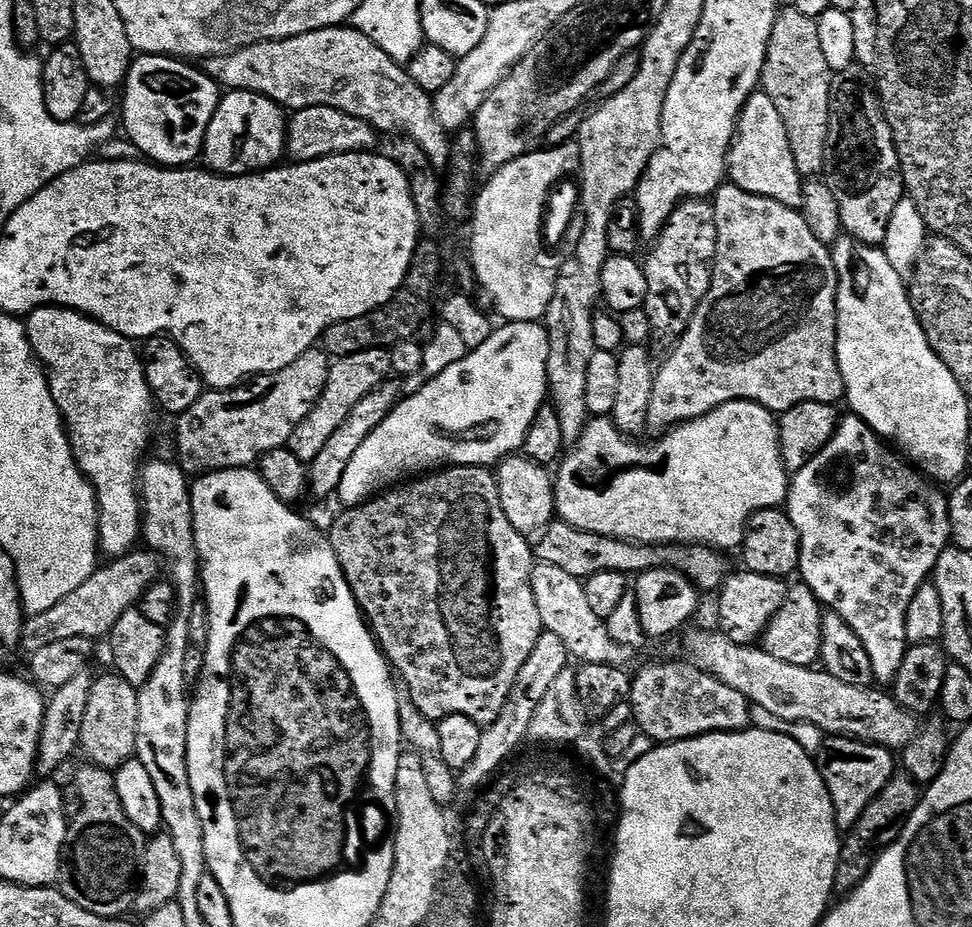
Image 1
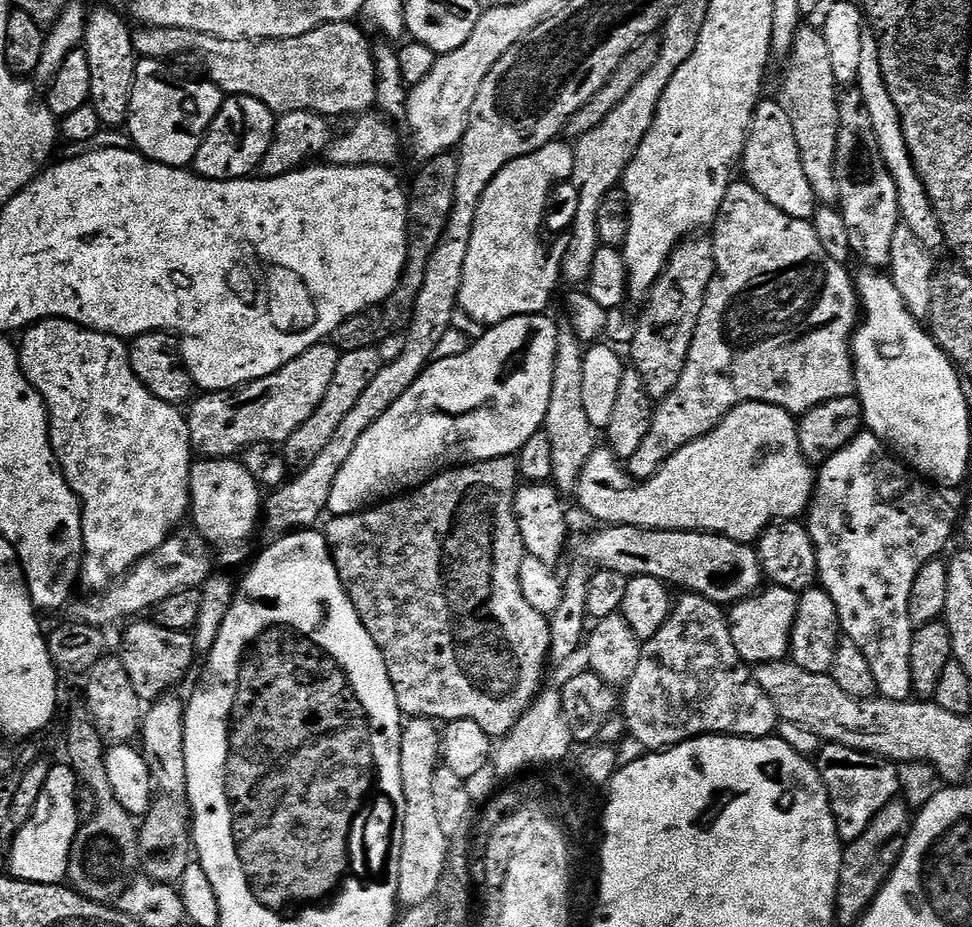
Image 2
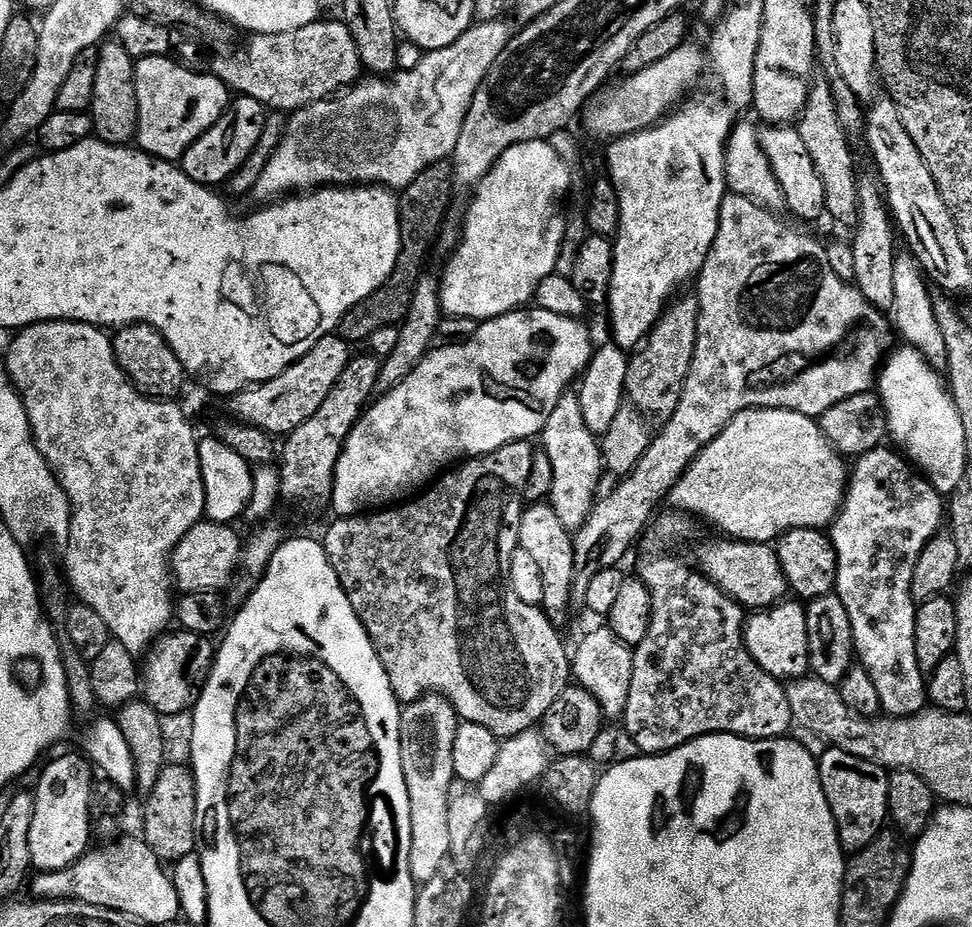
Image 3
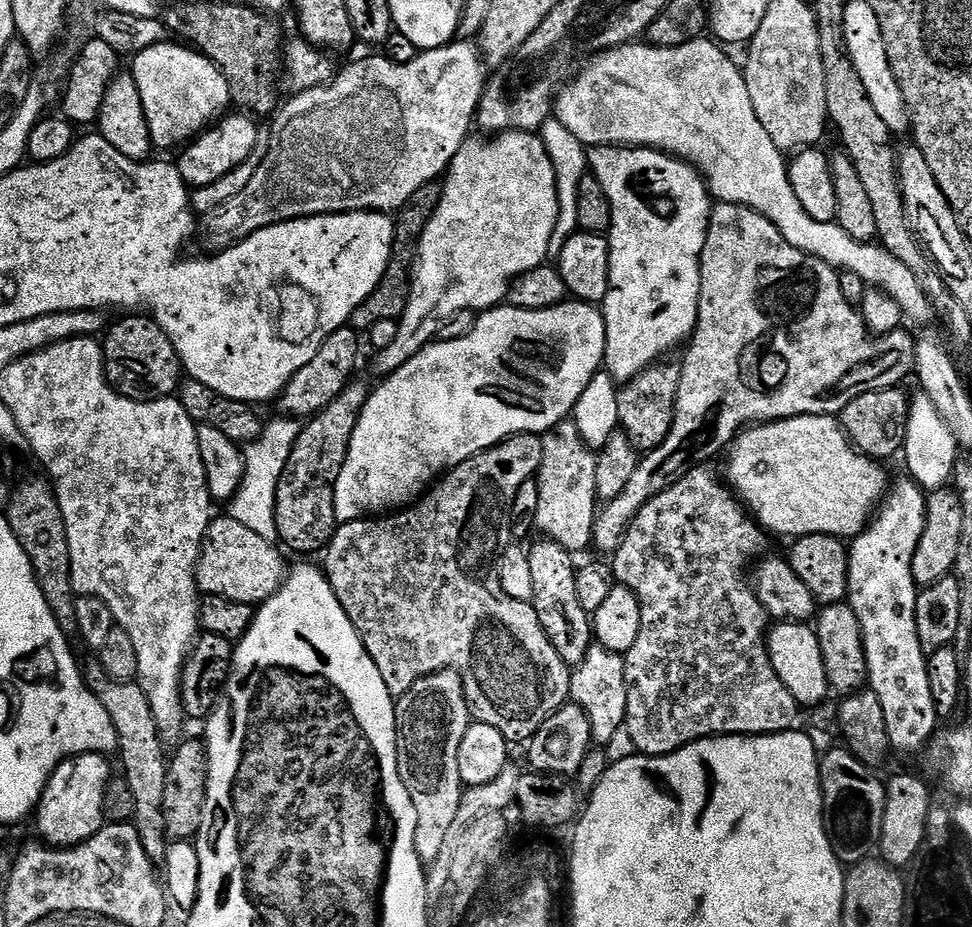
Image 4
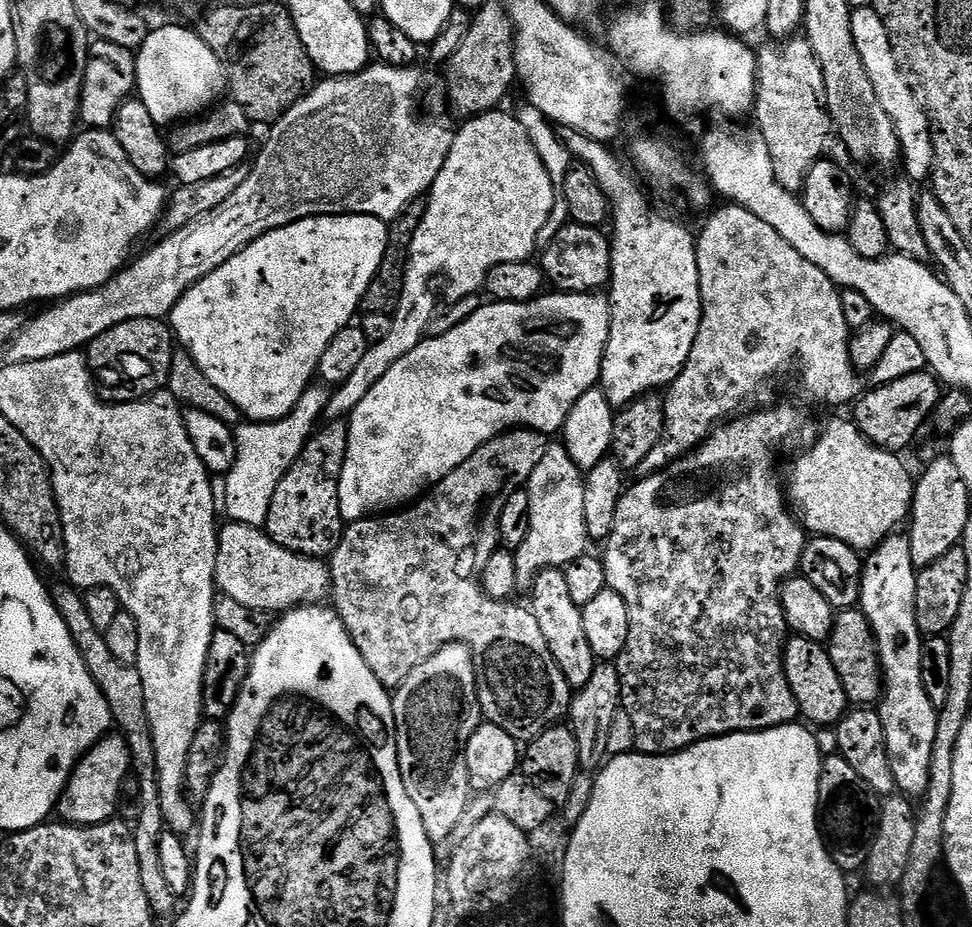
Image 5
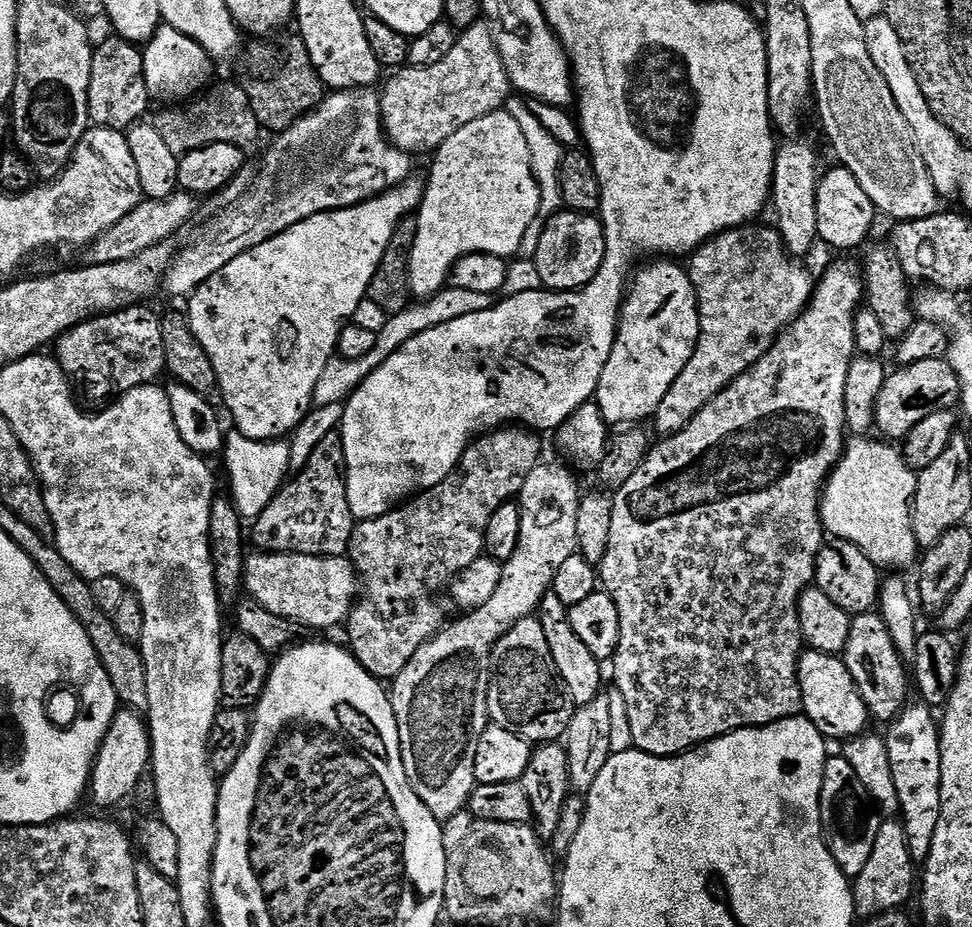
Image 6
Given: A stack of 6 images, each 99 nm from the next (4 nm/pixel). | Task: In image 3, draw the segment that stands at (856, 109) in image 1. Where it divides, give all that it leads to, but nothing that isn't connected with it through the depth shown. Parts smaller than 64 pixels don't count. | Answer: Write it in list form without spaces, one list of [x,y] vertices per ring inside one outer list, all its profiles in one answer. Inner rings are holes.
[[[872,174],[861,175],[858,182],[858,222],[854,235],[856,237],[850,240],[856,275],[854,287],[863,294],[866,302],[881,310],[890,310],[894,306],[894,262],[898,255],[898,229],[888,210],[888,197],[884,195],[879,179]]]

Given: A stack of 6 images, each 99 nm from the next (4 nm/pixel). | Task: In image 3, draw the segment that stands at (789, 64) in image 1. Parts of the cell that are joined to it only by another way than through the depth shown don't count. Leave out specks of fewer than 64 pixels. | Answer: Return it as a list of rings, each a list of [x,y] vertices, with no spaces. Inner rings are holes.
[[[828,82],[813,83],[804,113],[800,116],[798,127],[802,134],[802,142],[806,142],[806,150],[810,150],[810,158],[814,161],[814,170],[818,170],[818,178],[822,178],[822,190],[826,190],[826,213],[833,216],[848,230],[855,229],[858,222],[858,182],[860,176],[856,172],[856,156],[852,153],[853,141],[842,130],[842,118],[838,118],[838,106],[834,106],[832,85]]]

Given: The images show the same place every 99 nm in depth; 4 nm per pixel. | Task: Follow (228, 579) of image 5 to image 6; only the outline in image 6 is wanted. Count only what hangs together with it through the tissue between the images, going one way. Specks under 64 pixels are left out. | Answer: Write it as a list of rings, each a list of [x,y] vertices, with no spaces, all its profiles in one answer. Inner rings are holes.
[[[257,551],[255,555],[249,555],[245,559],[243,587],[246,589],[247,595],[259,602],[262,606],[266,606],[266,610],[270,610],[270,614],[278,614],[282,618],[292,621],[293,625],[301,626],[300,624],[305,624],[308,628],[332,628],[335,624],[343,625],[347,621],[348,616],[352,612],[352,605],[358,599],[358,577],[356,569],[352,567],[351,560],[344,556],[307,556],[306,554],[298,554],[297,552]]]

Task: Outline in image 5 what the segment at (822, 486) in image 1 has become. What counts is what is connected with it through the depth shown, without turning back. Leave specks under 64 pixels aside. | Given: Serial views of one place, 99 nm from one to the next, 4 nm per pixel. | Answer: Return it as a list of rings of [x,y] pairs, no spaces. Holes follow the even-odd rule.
[[[893,534],[877,548],[867,553],[863,561],[864,573],[860,583],[859,609],[870,622],[876,639],[876,652],[880,655],[880,670],[884,673],[884,691],[878,701],[882,718],[882,730],[886,734],[886,754],[890,754],[890,771],[894,774],[897,789],[909,798],[921,798],[930,783],[930,758],[933,757],[934,736],[938,727],[938,709],[926,698],[922,686],[922,646],[924,640],[918,630],[914,610],[914,590],[918,569],[910,558],[910,542],[907,535]]]

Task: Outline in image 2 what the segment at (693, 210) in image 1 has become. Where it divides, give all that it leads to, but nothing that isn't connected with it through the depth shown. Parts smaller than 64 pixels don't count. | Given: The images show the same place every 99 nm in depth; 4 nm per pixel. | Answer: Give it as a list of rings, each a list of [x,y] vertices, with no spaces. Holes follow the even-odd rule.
[[[689,238],[683,240],[672,252],[672,257],[668,259],[668,264],[662,270],[662,274],[658,278],[658,282],[654,282],[654,286],[650,290],[646,303],[643,305],[644,313],[640,316],[640,321],[636,324],[636,333],[632,336],[632,360],[630,356],[631,367],[638,370],[638,374],[642,378],[644,383],[644,389],[649,398],[654,402],[665,400],[667,396],[672,393],[674,386],[678,386],[678,378],[682,378],[682,370],[686,370],[686,362],[688,361],[688,355],[690,354],[690,342],[694,342],[694,330],[698,330],[698,318],[702,314],[702,306],[706,302],[706,294],[708,293],[708,287],[710,282],[714,278],[716,273],[716,259],[714,258],[714,246],[711,239],[704,238],[704,240],[696,240],[700,238]]]

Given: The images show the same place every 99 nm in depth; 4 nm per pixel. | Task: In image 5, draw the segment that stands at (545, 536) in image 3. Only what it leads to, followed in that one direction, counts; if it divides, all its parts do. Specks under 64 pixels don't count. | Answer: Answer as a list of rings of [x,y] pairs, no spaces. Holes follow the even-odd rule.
[[[559,568],[542,570],[536,575],[533,584],[530,585],[530,592],[532,592],[532,601],[530,601],[532,613],[534,618],[538,618],[538,626],[542,629],[542,638],[546,638],[546,642],[550,646],[550,654],[554,658],[558,670],[562,670],[562,678],[566,678],[568,687],[573,690],[584,688],[586,682],[590,682],[590,674],[594,674],[598,657],[596,657],[594,650],[590,646],[590,638],[586,638],[586,626],[582,622],[582,609],[570,599],[566,574]]]

